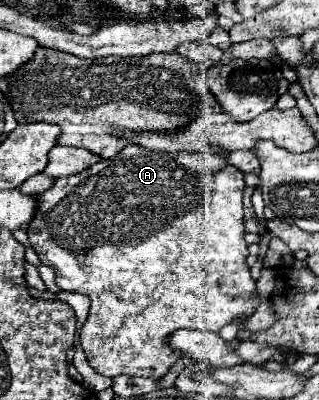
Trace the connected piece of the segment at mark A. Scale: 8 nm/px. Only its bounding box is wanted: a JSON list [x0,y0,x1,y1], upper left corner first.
[27,144,259,378]

